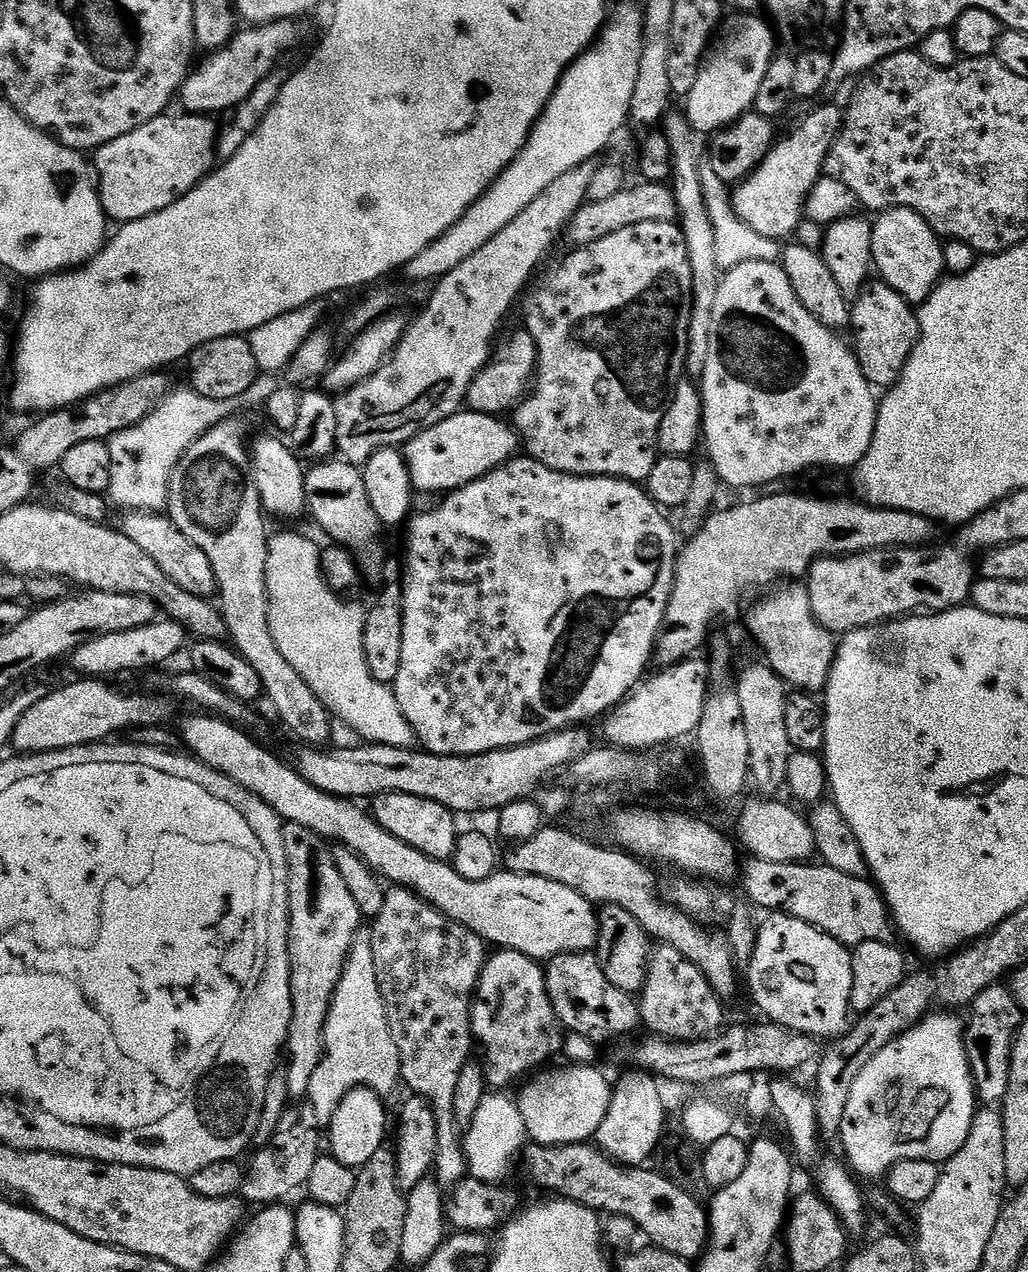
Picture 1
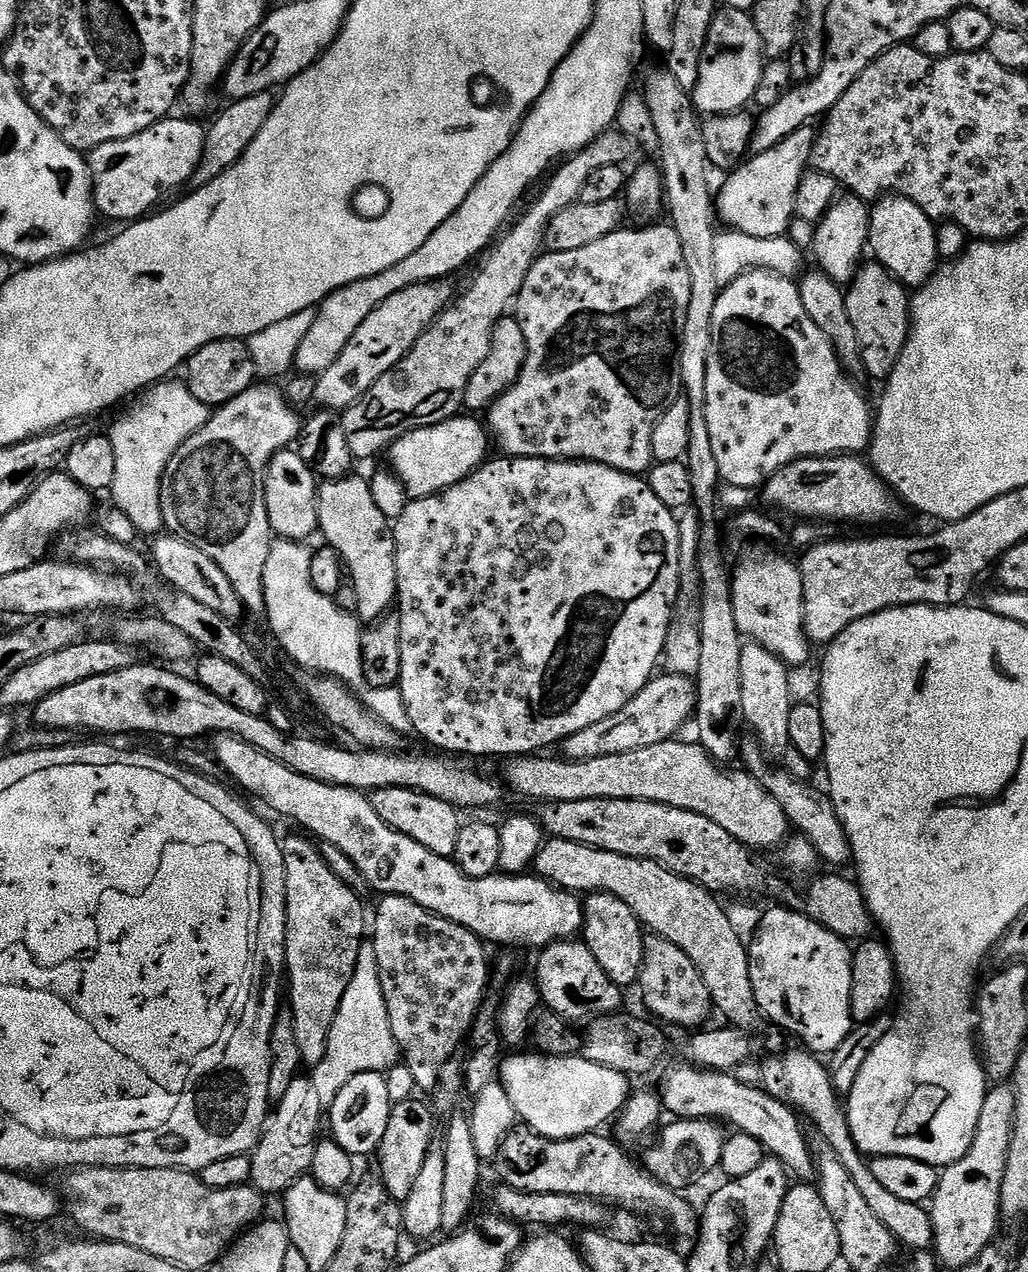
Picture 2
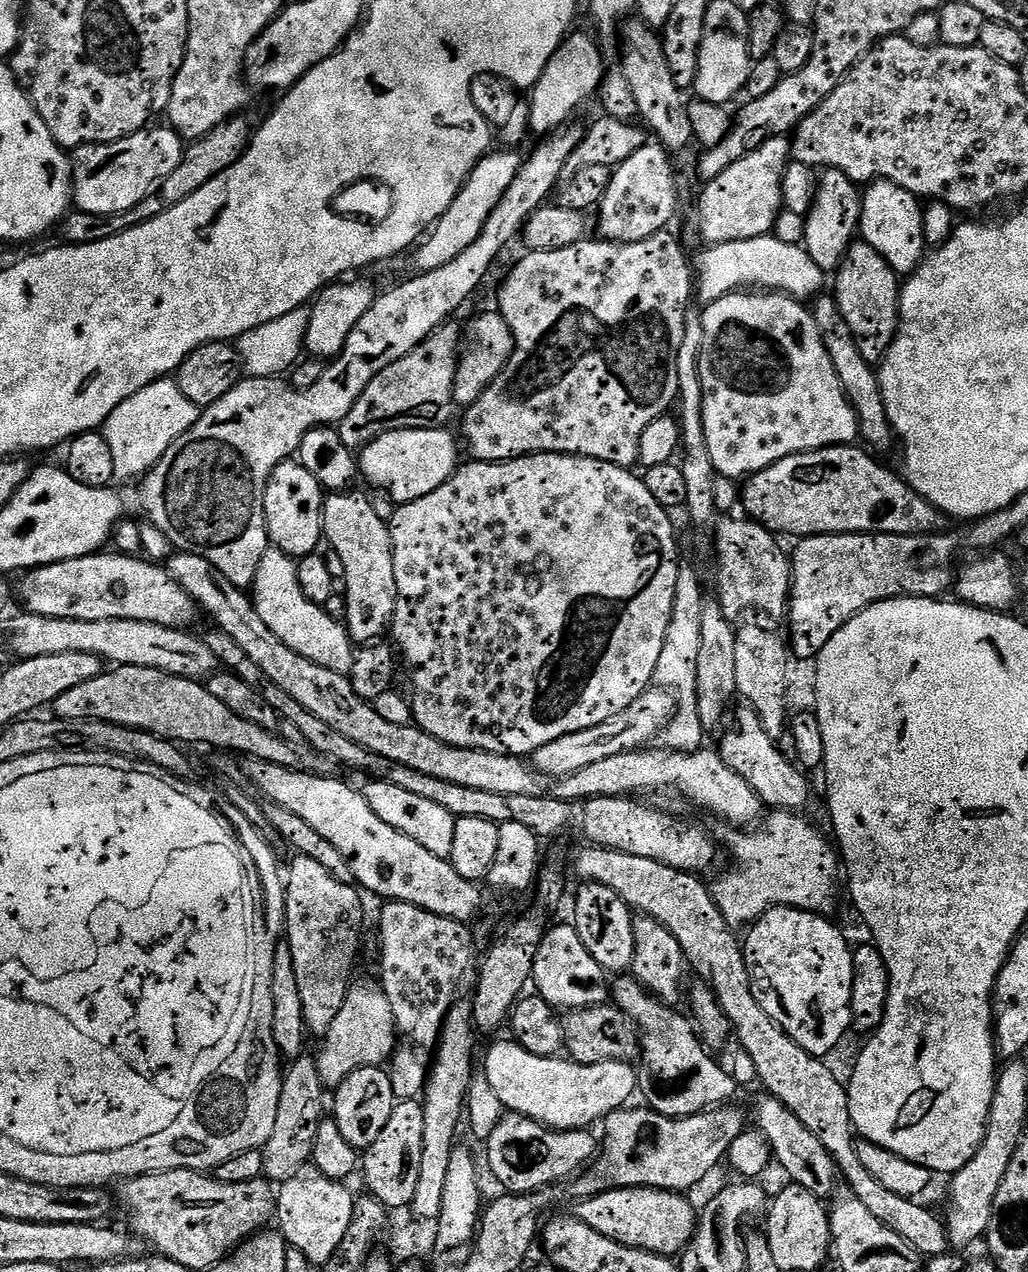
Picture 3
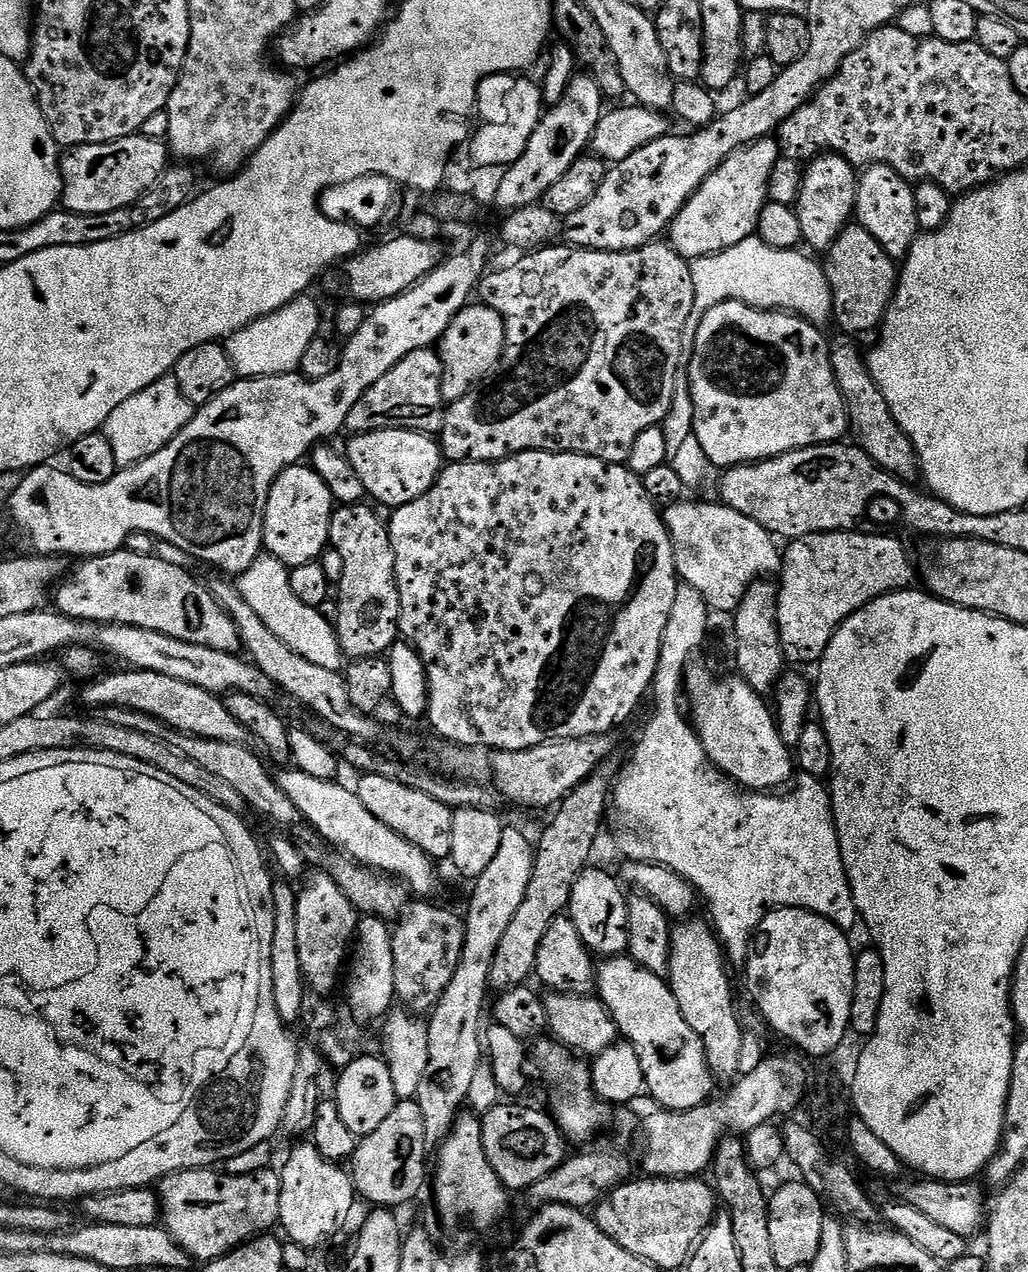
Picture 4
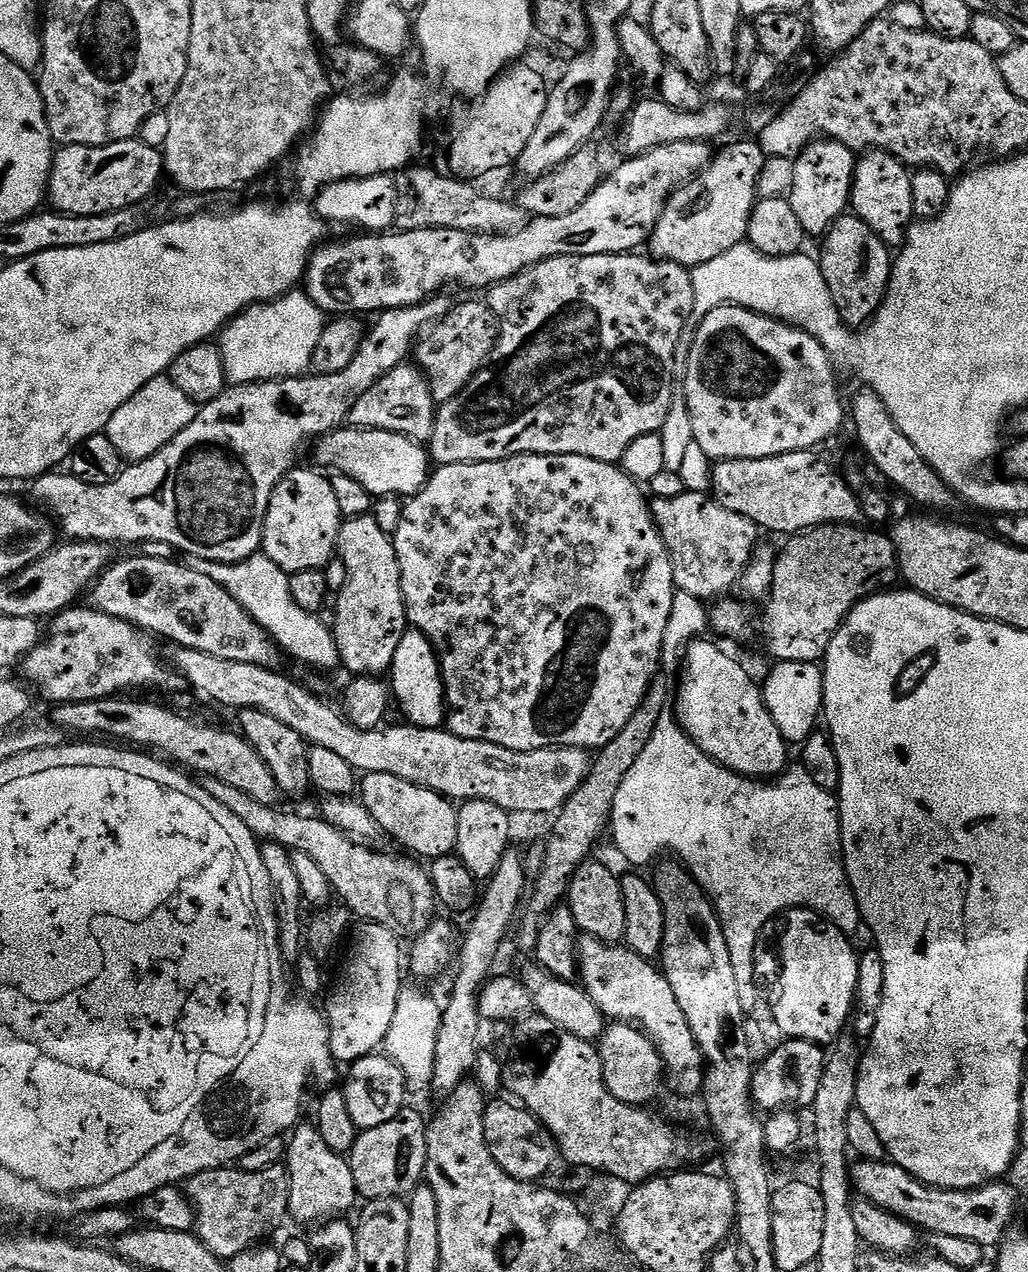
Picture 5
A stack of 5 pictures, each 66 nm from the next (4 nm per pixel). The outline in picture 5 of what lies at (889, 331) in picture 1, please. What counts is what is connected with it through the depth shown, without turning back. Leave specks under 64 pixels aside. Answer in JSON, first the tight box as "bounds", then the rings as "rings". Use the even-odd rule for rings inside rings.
{"bounds":[818,214,894,330],"rings":[[[854,214],[839,216],[828,229],[822,243],[824,253],[818,256],[818,263],[840,315],[840,322],[848,328],[859,330],[876,315],[888,292],[894,263],[893,253],[889,245],[881,242],[874,230],[870,230],[870,226],[866,226],[866,222]]]}

